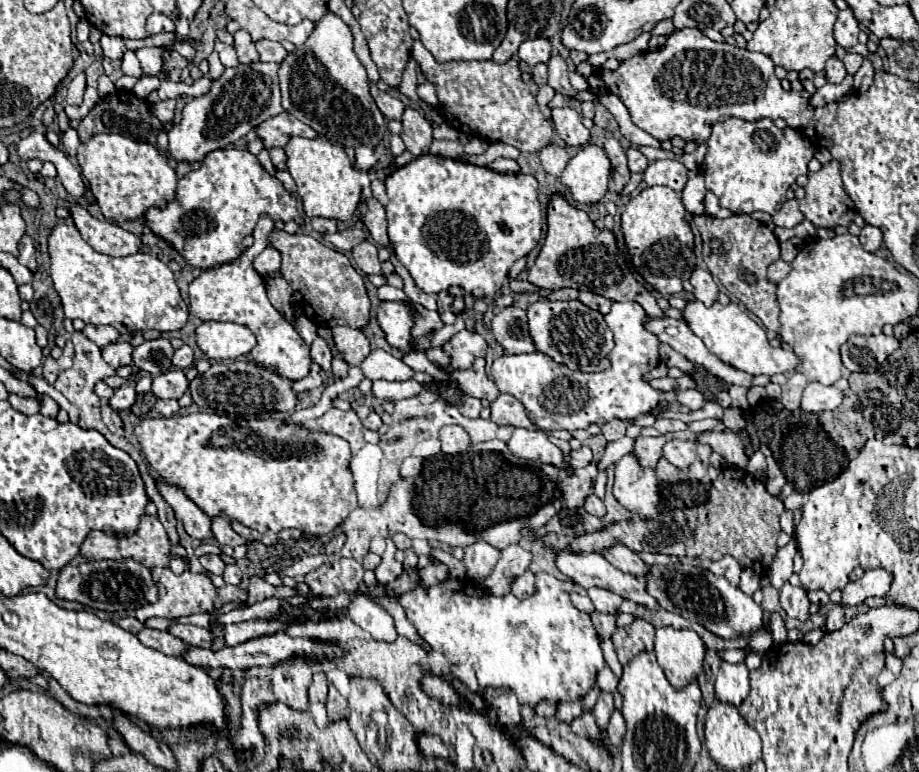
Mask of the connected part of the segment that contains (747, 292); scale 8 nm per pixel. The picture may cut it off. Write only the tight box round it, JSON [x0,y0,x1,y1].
[692,215,780,331]

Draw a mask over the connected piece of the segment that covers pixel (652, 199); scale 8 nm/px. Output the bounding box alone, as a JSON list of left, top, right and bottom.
[622,187,696,295]

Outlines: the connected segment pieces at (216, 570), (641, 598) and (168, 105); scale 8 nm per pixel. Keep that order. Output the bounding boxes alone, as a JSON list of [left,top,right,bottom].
[[200,555,224,575],[556,551,662,609],[154,99,174,125]]

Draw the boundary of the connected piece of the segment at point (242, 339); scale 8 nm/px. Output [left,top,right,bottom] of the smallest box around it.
[196,321,256,361]

